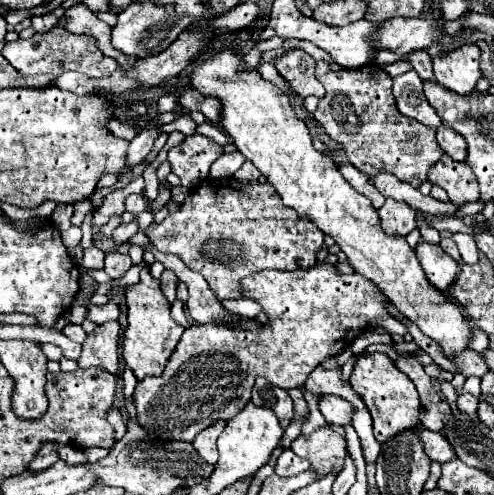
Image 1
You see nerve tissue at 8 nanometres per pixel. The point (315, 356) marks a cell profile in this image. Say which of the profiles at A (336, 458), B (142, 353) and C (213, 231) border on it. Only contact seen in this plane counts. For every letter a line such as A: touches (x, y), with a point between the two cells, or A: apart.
A: apart
B: touches (167, 359)
C: touches (271, 269)

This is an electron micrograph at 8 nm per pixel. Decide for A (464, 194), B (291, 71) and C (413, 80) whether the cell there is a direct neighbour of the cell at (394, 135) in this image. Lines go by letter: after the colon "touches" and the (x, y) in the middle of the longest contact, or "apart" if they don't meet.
A: touches (431, 166)
B: touches (319, 81)
C: touches (404, 114)

